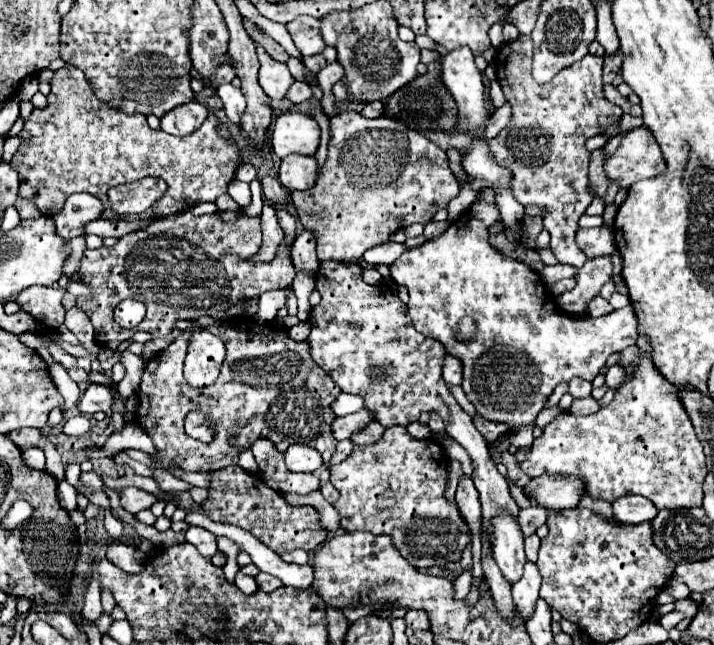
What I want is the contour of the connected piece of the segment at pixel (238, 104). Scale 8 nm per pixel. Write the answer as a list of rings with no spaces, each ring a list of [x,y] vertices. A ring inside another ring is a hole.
[[[225,83],[221,87],[217,87],[217,95],[221,97],[223,105],[225,105],[225,117],[233,123],[239,125],[239,119],[245,111],[245,97],[241,93],[241,89],[233,87],[231,83]]]

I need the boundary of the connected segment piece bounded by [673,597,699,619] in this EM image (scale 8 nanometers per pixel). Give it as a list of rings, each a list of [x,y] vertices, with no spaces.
[[[681,599],[681,601],[675,601],[673,603],[675,605],[675,611],[679,611],[679,613],[683,613],[685,615],[685,619],[691,619],[695,613],[697,613],[697,603],[693,601],[693,599]]]

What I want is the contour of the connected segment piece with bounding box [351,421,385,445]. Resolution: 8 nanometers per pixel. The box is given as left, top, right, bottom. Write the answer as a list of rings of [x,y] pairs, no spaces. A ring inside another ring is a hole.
[[[373,421],[369,427],[365,427],[357,435],[353,435],[351,439],[355,441],[355,445],[373,445],[383,437],[383,433],[385,433],[385,427],[381,427],[377,421]]]

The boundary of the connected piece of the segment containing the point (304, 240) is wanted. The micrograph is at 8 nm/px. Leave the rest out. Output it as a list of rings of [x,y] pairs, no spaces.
[[[303,231],[295,237],[295,243],[291,247],[291,259],[297,271],[311,271],[317,273],[319,269],[319,259],[315,253],[315,235],[311,231]]]

